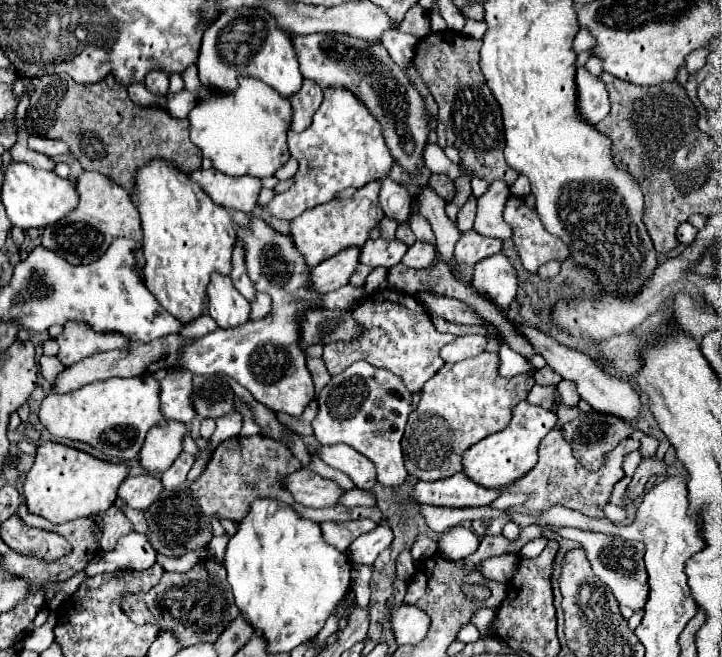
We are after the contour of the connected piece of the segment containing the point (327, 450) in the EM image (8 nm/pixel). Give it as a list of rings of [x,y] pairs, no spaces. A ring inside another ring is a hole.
[[[347,444],[319,446],[319,450],[315,454],[331,468],[345,472],[359,488],[365,488],[365,490],[373,488],[373,484],[377,480],[375,466],[371,464],[371,460],[361,456],[355,448],[351,448]]]

